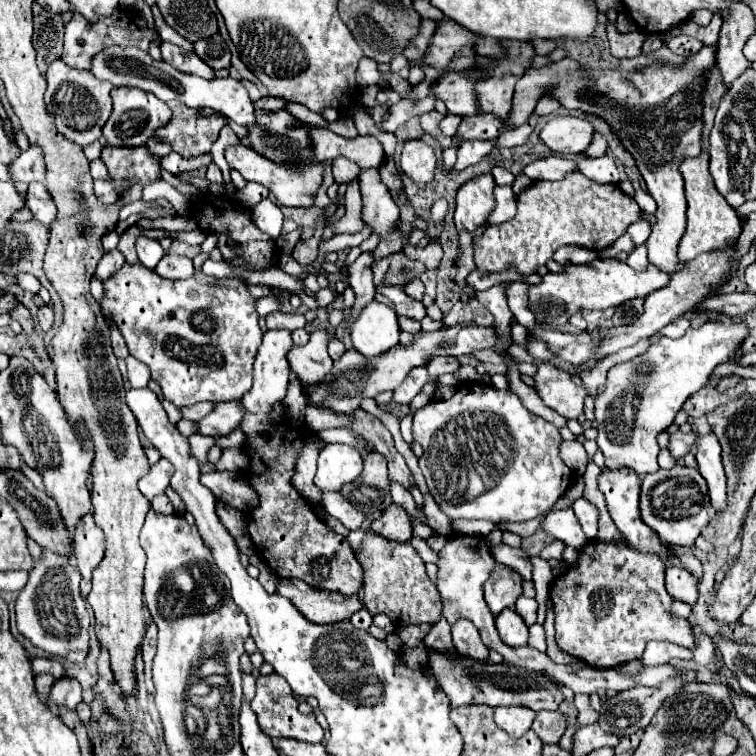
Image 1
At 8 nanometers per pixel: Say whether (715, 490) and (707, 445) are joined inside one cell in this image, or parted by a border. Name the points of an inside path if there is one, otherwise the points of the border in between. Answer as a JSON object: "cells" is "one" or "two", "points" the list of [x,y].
{"cells":"one","points":[[715,467]]}

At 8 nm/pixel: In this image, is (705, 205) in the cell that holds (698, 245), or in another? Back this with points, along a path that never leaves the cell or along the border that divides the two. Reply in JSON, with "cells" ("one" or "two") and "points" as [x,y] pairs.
{"cells":"one","points":[[703,244],[705,222]]}

